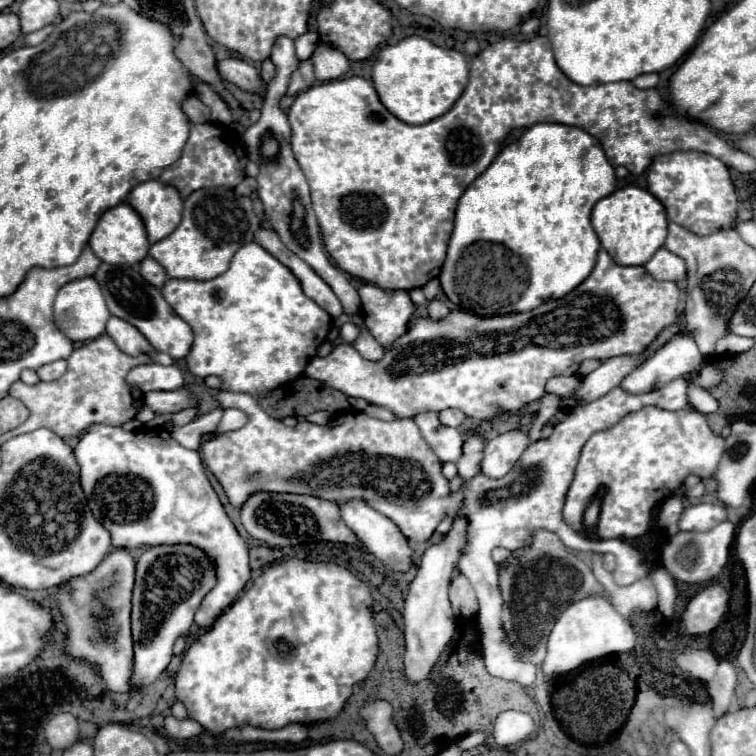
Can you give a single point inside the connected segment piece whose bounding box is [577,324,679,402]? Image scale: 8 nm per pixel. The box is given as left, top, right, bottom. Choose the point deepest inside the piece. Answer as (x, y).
(610, 373)

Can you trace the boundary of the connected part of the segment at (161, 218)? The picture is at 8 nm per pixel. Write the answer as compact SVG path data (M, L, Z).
M159 180L137 184L129 192L127 202L141 214L151 244L163 240L181 222L183 200L179 192Z

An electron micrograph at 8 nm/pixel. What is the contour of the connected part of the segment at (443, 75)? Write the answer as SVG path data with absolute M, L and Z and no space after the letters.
M407 36L379 50L371 76L383 106L393 116L407 124L425 124L445 114L461 96L469 80L469 64L457 50L439 48L423 36Z

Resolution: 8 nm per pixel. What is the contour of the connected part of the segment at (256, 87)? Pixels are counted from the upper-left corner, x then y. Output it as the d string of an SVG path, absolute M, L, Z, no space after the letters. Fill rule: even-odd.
M229 58L229 60L223 60L223 62L217 62L217 68L219 68L219 74L235 84L237 88L245 90L245 92L255 92L255 94L261 94L263 90L263 82L261 82L261 76L259 76L259 70L253 68L249 62L245 60L235 60L235 58Z

